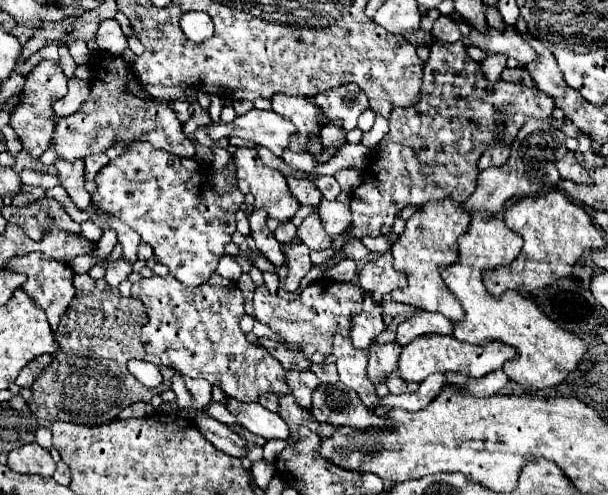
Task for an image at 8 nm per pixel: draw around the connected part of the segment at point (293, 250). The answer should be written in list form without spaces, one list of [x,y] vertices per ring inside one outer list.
[[[284,243],[284,255],[286,255],[286,267],[288,267],[288,277],[286,277],[286,291],[296,291],[302,277],[310,271],[312,261],[308,257],[310,249],[304,243]]]

